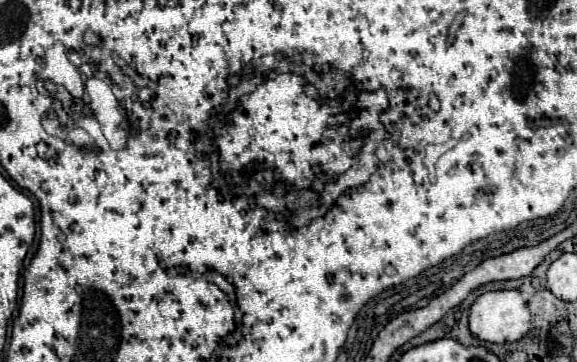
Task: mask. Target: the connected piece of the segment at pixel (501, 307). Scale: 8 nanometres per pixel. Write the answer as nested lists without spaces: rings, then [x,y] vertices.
[[[512,289],[512,291],[490,291],[480,295],[474,305],[470,307],[470,317],[468,317],[468,327],[470,333],[486,343],[514,343],[520,341],[528,329],[530,329],[530,311],[520,295],[520,291]]]

